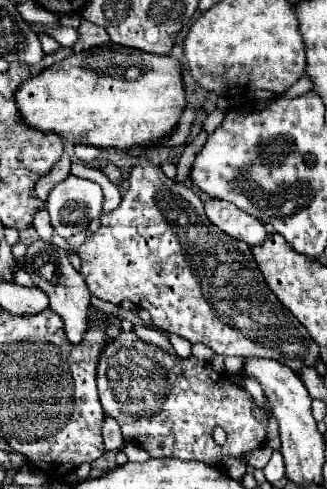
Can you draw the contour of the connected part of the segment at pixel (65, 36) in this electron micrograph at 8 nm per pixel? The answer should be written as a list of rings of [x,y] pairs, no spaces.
[[[30,24],[35,33],[45,32],[54,38],[62,47],[73,47],[78,39],[78,29],[62,26],[58,29],[43,24]]]

